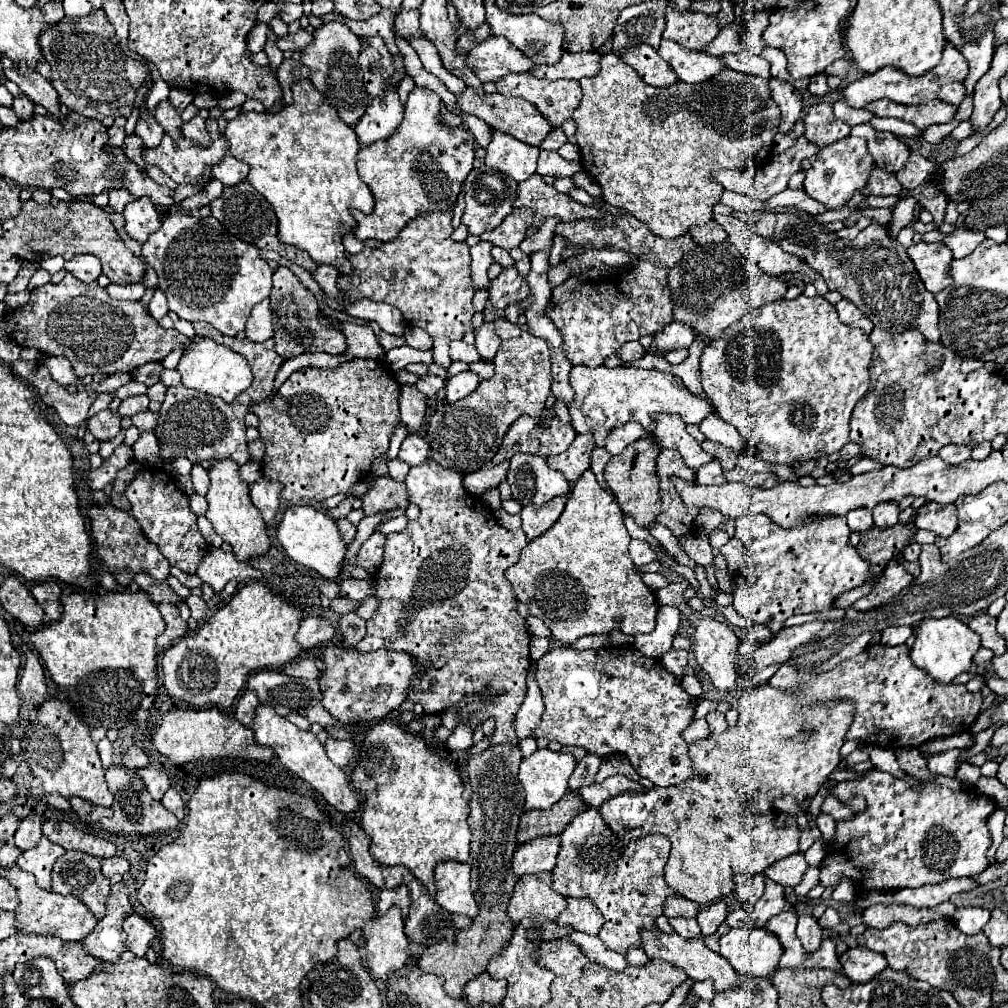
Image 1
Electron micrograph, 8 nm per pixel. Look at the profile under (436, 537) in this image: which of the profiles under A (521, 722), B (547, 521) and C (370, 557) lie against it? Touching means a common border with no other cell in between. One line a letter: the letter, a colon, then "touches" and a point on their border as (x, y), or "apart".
A: touches (520, 706)
B: touches (525, 534)
C: touches (382, 556)

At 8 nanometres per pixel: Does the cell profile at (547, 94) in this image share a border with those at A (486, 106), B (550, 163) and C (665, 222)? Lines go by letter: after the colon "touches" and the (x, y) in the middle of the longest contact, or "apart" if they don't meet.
A: touches (530, 103)
B: apart
C: touches (581, 99)

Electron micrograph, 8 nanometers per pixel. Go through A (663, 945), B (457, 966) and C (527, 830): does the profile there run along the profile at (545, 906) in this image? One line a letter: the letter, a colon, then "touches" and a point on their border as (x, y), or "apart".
A: apart
B: touches (508, 903)
C: apart

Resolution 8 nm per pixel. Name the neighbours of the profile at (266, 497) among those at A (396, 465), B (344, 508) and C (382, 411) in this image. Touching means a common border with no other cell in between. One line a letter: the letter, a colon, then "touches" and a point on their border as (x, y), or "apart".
A: apart
B: apart
C: touches (276, 481)

